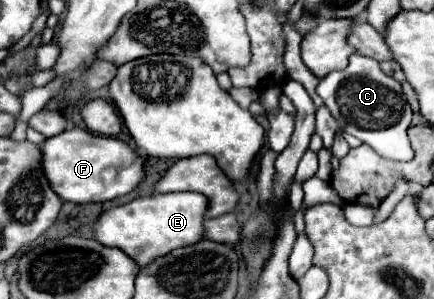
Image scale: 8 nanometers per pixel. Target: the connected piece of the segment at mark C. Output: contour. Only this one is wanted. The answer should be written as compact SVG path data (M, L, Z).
M353 54L345 70L331 72L319 82L317 94L323 98L343 132L359 138L365 144L371 144L375 152L395 154L409 146L407 128L413 114L411 106L401 92L401 84L383 74L377 60L363 54Z

